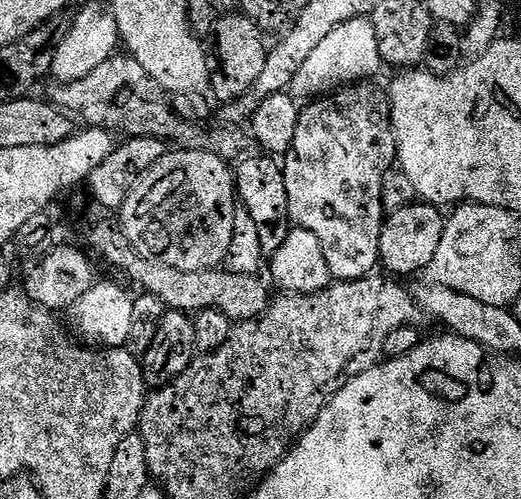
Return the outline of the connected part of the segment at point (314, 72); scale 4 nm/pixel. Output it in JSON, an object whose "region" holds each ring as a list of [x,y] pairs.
{"region":[[[372,19],[343,22],[343,26],[335,26],[335,30],[331,30],[331,34],[327,34],[322,44],[309,55],[307,62],[303,62],[287,91],[298,102],[312,102],[346,86],[368,81],[376,77],[373,75],[380,68],[383,68],[383,61],[379,54],[379,38],[375,38]]]}

